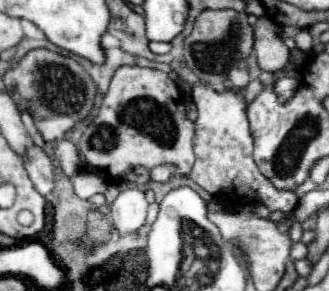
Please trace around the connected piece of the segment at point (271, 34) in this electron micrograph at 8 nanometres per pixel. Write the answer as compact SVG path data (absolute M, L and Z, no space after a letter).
M260 17L254 25L254 53L262 71L280 71L288 59L290 51L280 39L276 25L268 17Z

